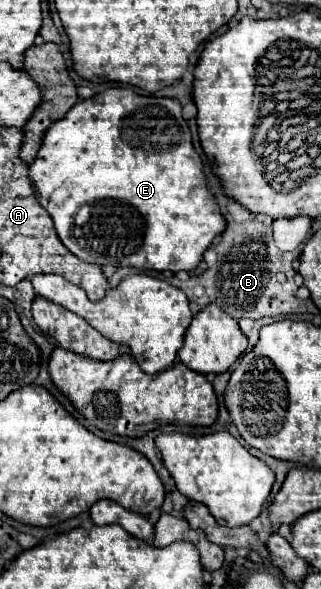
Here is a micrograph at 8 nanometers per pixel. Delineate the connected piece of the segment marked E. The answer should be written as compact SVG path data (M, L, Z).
M108 88L102 94L96 94L88 100L80 100L62 120L58 120L46 132L46 138L42 140L42 148L36 156L36 160L30 164L30 180L34 182L34 186L38 190L40 204L50 212L62 244L72 254L76 254L80 260L92 262L98 266L112 264L112 266L134 266L140 270L160 270L160 272L186 270L186 272L190 272L190 270L198 268L198 264L202 262L202 256L208 250L208 246L212 244L212 240L216 236L220 236L226 228L226 220L220 212L216 196L208 188L208 178L202 170L202 160L192 146L192 134L190 134L186 120L182 118L182 106L176 98L140 96L140 94L134 94L130 88Z

